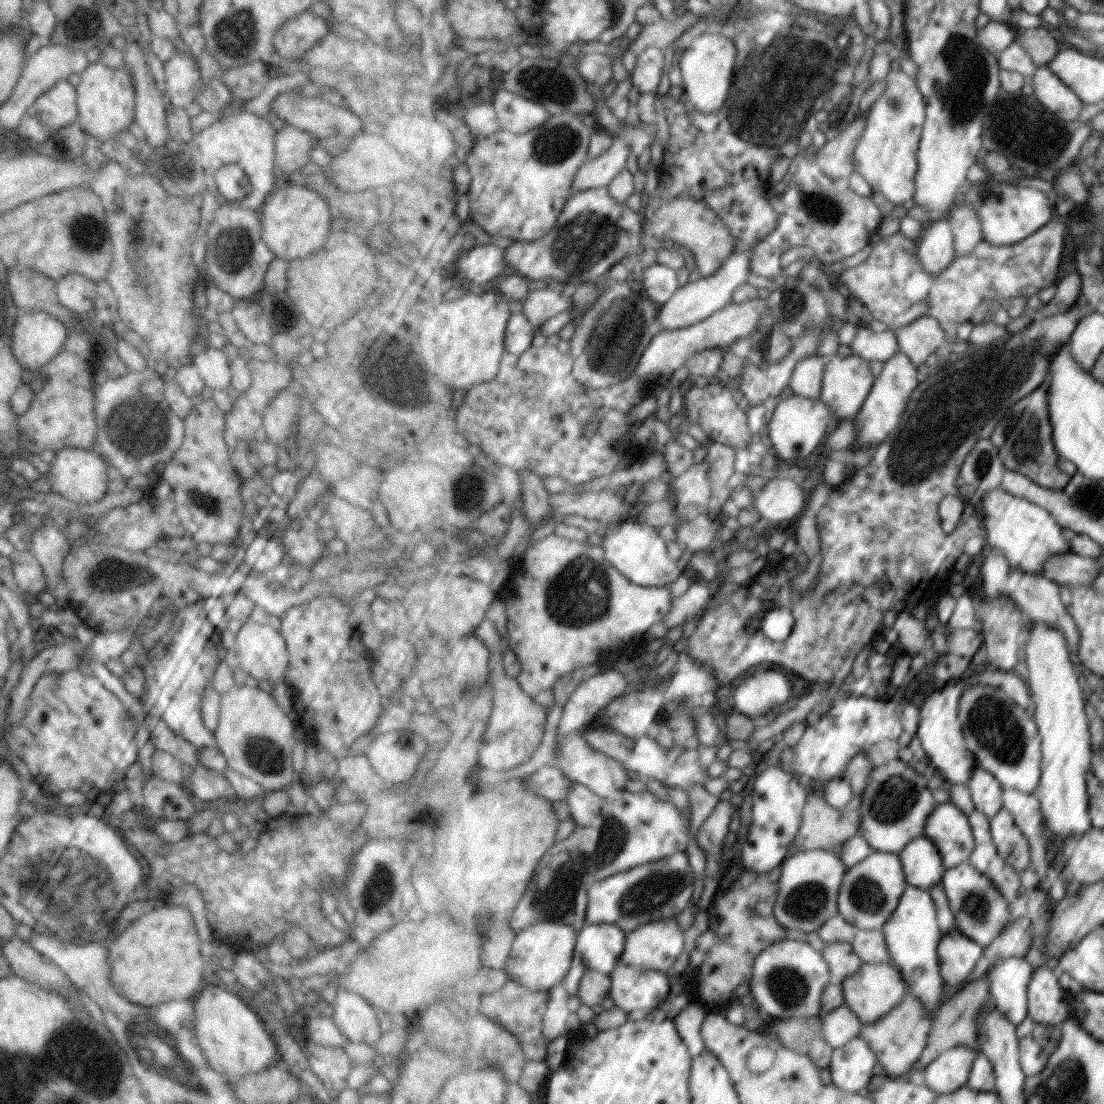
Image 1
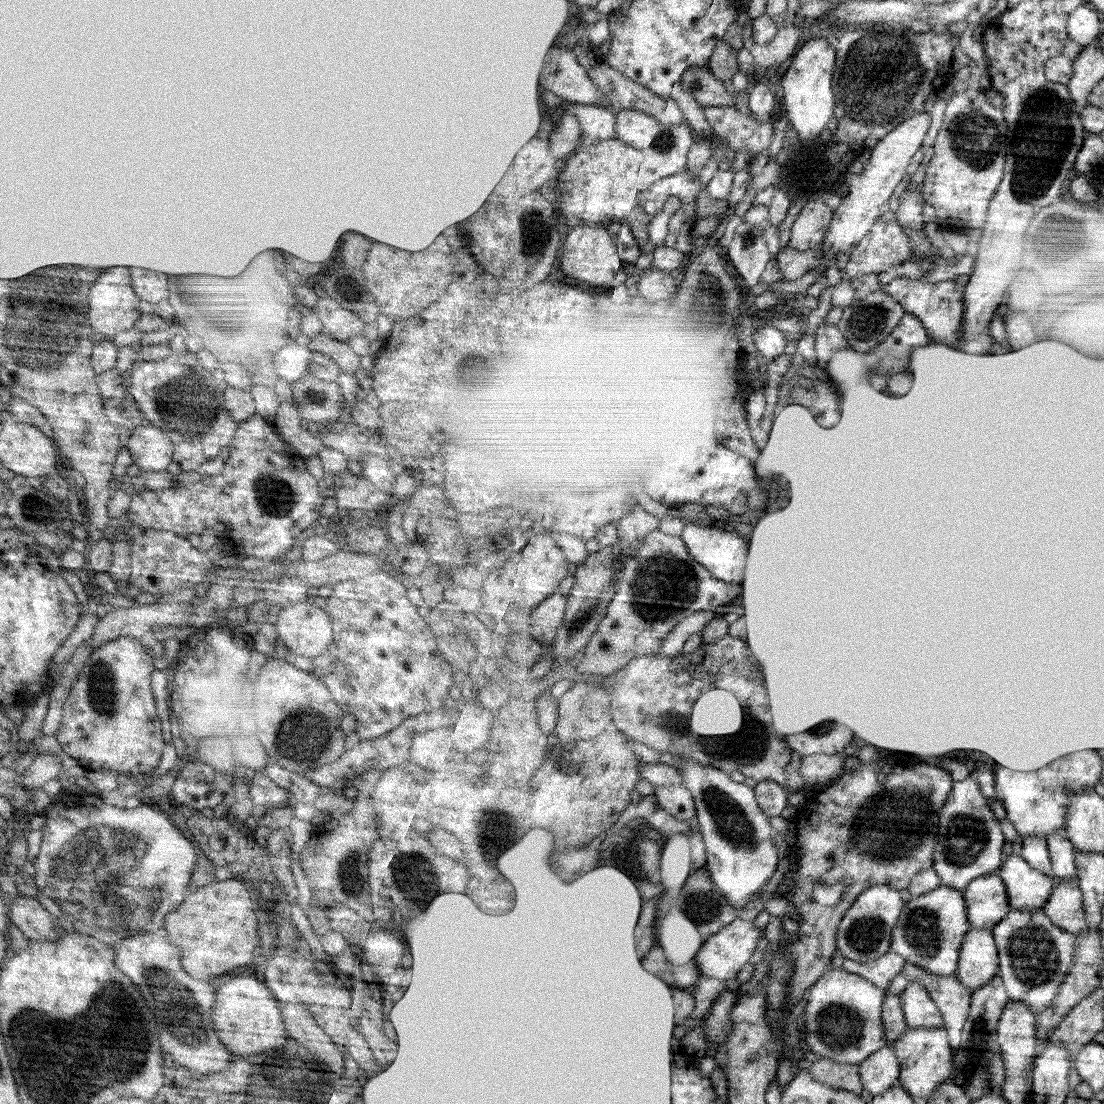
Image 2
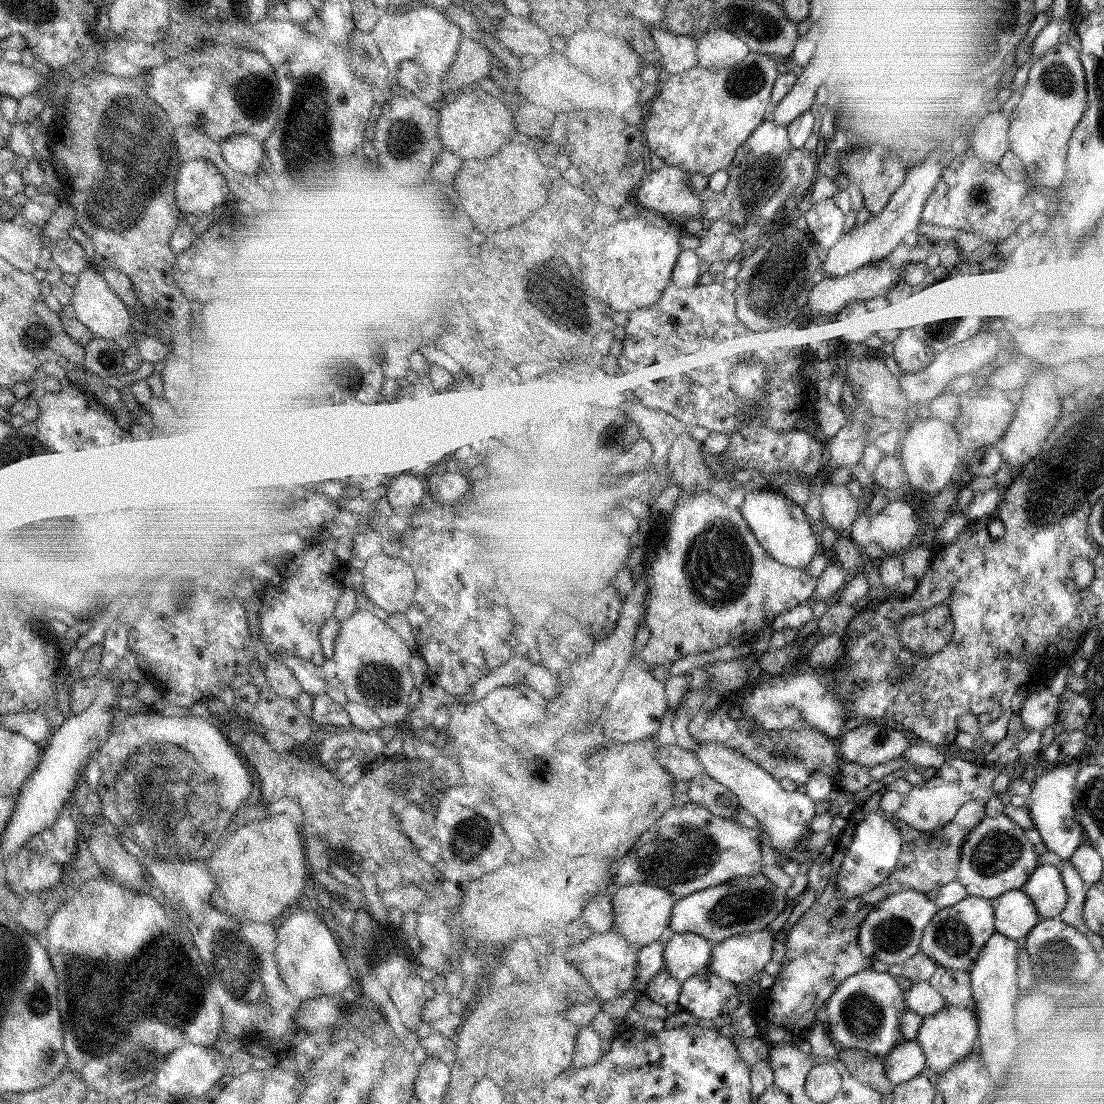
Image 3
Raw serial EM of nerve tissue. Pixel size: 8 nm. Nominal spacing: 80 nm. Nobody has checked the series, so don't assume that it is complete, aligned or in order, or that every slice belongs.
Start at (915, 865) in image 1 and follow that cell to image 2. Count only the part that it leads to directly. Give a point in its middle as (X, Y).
(988, 900)

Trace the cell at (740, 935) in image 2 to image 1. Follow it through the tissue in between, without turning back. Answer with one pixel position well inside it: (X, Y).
(657, 946)

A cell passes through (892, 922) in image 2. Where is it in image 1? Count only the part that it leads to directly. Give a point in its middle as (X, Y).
(809, 895)

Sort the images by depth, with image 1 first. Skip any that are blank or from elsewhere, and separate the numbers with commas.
1, 3, 2

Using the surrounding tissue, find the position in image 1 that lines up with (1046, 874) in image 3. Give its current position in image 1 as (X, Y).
(954, 816)

